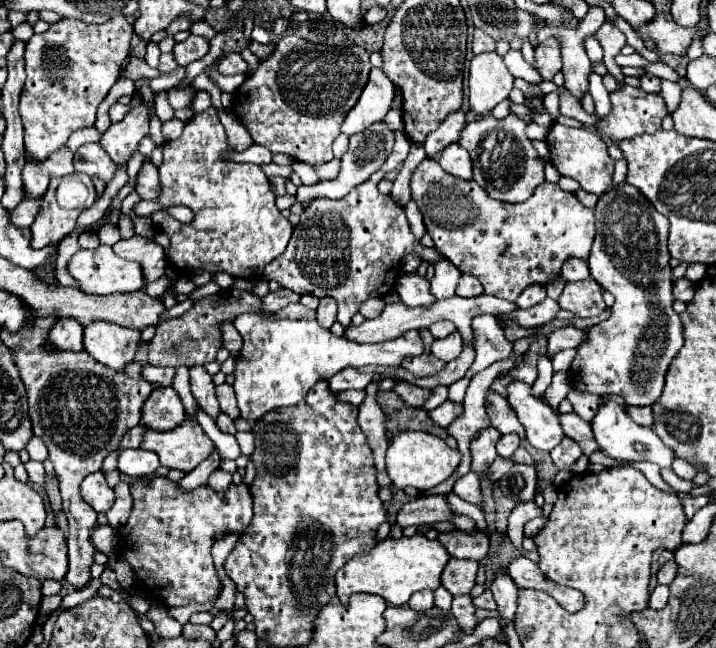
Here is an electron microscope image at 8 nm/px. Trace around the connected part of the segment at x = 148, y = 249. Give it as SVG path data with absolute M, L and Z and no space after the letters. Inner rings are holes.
M135 235L135 237L127 239L127 241L121 239L119 243L115 243L113 251L119 257L125 257L125 259L137 259L141 263L141 267L143 267L147 283L153 283L161 275L165 275L165 267L167 267L165 251L155 241L149 241L149 239L143 239L139 235Z

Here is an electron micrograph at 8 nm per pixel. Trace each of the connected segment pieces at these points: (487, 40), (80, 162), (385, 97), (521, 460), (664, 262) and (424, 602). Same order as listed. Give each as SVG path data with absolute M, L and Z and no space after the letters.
M475 29L473 33L473 53L485 53L485 51L495 51L495 39L491 39L491 35L483 33L481 29Z
M85 143L75 153L75 169L87 173L89 177L101 177L105 183L111 181L117 165L111 163L111 157L105 153L101 143Z
M373 69L367 87L363 89L355 109L347 113L341 131L351 137L355 133L365 131L369 125L383 121L383 117L391 107L393 97L395 97L393 83L387 79L387 75L381 69Z
M520 446L513 456L510 458L512 461L514 461L517 464L525 464L525 465L531 465L532 467L537 468L536 462L533 460L533 458L528 454L526 449L522 446Z
M621 183L619 187L611 187L595 207L597 217L597 235L593 241L593 249L589 255L591 277L609 293L613 293L615 303L611 307L611 317L587 333L587 345L577 349L577 355L569 369L569 379L575 389L583 393L597 395L619 395L627 401L627 405L635 407L651 407L663 393L665 375L673 361L673 357L683 347L683 325L679 315L673 311L673 285L671 285L671 267L669 267L669 251L667 251L667 235L669 225L667 219L649 205L649 201L631 189L631 185Z
M423 591L423 593L415 593L409 599L409 607L415 611L427 611L433 607L433 591Z

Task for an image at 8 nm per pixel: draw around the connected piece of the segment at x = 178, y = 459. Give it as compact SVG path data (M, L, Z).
M187 417L179 427L171 431L147 429L147 437L141 445L145 451L159 455L159 461L167 469L179 469L183 473L193 471L215 449L213 441L203 433L199 423Z

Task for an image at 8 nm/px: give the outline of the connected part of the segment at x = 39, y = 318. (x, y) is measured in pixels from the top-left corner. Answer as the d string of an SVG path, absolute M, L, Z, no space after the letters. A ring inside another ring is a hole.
M29 309L27 313L27 325L21 327L17 333L7 333L7 329L1 331L1 341L13 351L13 359L15 365L19 369L19 377L27 389L27 397L29 397L29 415L31 415L31 423L33 423L33 433L37 437L41 437L49 449L49 461L55 465L55 473L59 479L59 487L61 487L61 499L63 499L63 511L69 519L69 573L67 573L67 581L79 591L83 587L87 587L91 583L91 565L93 565L93 555L95 555L95 545L91 541L91 533L93 529L99 525L97 523L97 513L91 509L91 505L87 505L79 493L81 481L95 471L101 471L103 459L115 451L119 447L121 437L127 433L127 429L139 425L141 421L141 407L143 401L149 397L149 393L155 389L155 385L143 381L141 377L141 365L139 363L131 363L127 365L123 371L115 371L109 369L105 365L99 365L99 361L95 361L91 355L87 355L87 351L55 351L49 345L49 331L55 325L57 315L37 315ZM111 379L125 379L123 385L117 385Z

